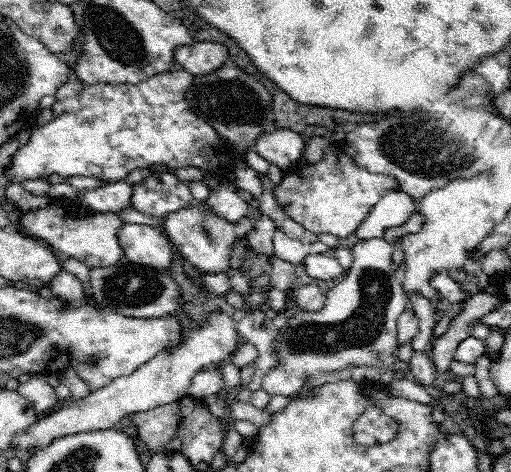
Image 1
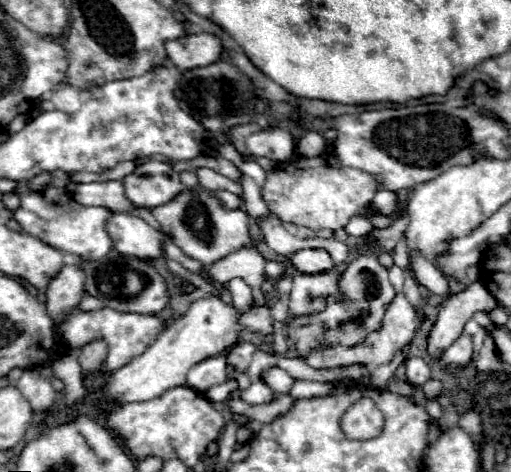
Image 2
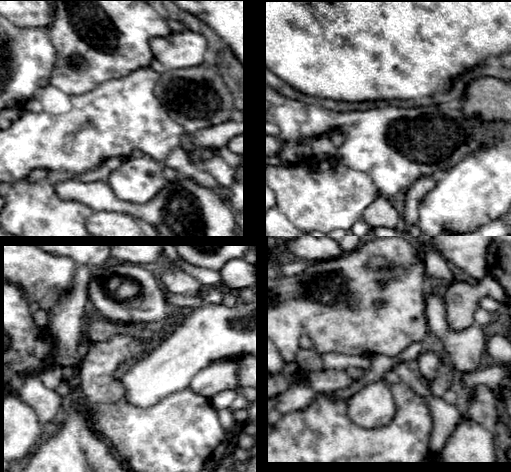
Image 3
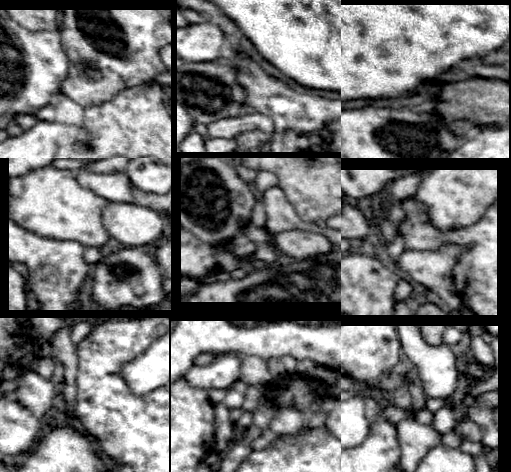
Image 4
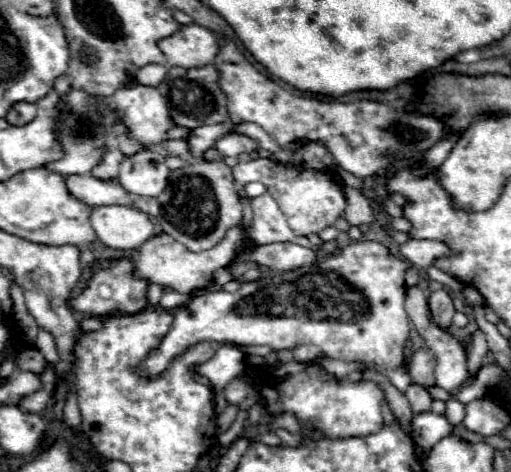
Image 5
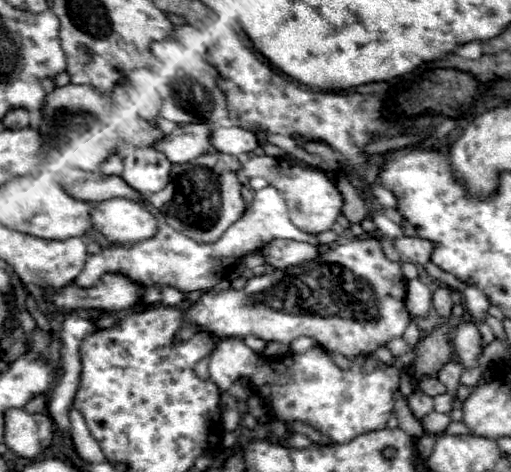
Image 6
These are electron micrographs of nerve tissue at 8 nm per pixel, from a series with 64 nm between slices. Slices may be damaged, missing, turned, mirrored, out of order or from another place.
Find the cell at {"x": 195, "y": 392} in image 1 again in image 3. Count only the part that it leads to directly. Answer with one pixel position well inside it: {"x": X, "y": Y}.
{"x": 210, "y": 381}

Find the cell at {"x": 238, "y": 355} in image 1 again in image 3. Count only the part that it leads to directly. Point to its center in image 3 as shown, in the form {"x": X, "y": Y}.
{"x": 251, "y": 371}

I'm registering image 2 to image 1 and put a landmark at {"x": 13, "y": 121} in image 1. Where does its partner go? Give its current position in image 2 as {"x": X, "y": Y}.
{"x": 8, "y": 116}

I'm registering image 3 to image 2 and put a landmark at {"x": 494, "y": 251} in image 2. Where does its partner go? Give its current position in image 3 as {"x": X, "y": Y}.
{"x": 506, "y": 240}

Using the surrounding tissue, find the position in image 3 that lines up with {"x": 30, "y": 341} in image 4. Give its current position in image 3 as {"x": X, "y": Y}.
{"x": 36, "y": 347}

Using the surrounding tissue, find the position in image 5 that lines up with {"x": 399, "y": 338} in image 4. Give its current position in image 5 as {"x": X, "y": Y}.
{"x": 413, "y": 328}

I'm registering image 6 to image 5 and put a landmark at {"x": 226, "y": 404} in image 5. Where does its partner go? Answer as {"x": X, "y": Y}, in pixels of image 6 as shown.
{"x": 230, "y": 401}

